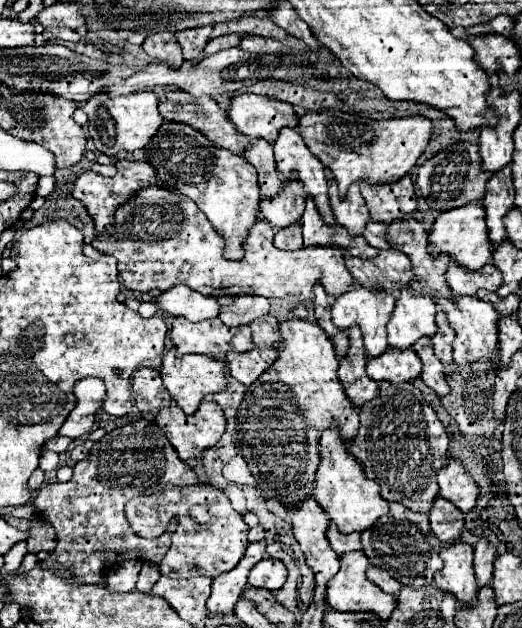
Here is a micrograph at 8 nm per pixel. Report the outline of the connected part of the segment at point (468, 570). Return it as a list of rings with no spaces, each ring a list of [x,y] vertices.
[[[464,542],[442,546],[440,558],[444,560],[444,568],[434,576],[436,588],[452,594],[466,608],[474,606],[478,584],[472,568],[472,558],[474,558],[472,546]]]

